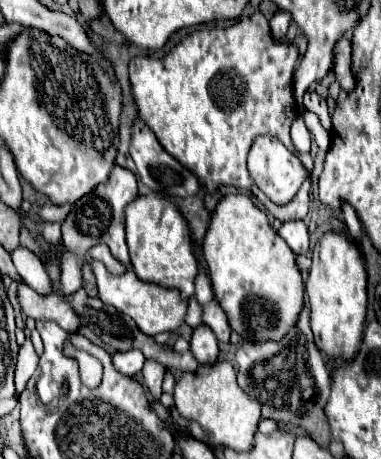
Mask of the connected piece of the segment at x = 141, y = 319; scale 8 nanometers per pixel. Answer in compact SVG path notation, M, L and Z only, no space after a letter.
M86 258L88 266L92 268L94 276L96 276L96 286L98 286L98 298L108 304L108 306L114 306L118 310L122 310L124 314L128 314L136 326L148 334L148 336L154 336L158 332L170 332L170 330L176 330L184 324L184 314L186 314L186 306L188 302L180 298L180 292L174 290L174 288L164 288L164 286L158 286L158 284L152 284L152 282L142 282L132 270L126 270L124 274L120 276L114 276L106 270L106 266L100 262L100 260L94 260L94 258Z

